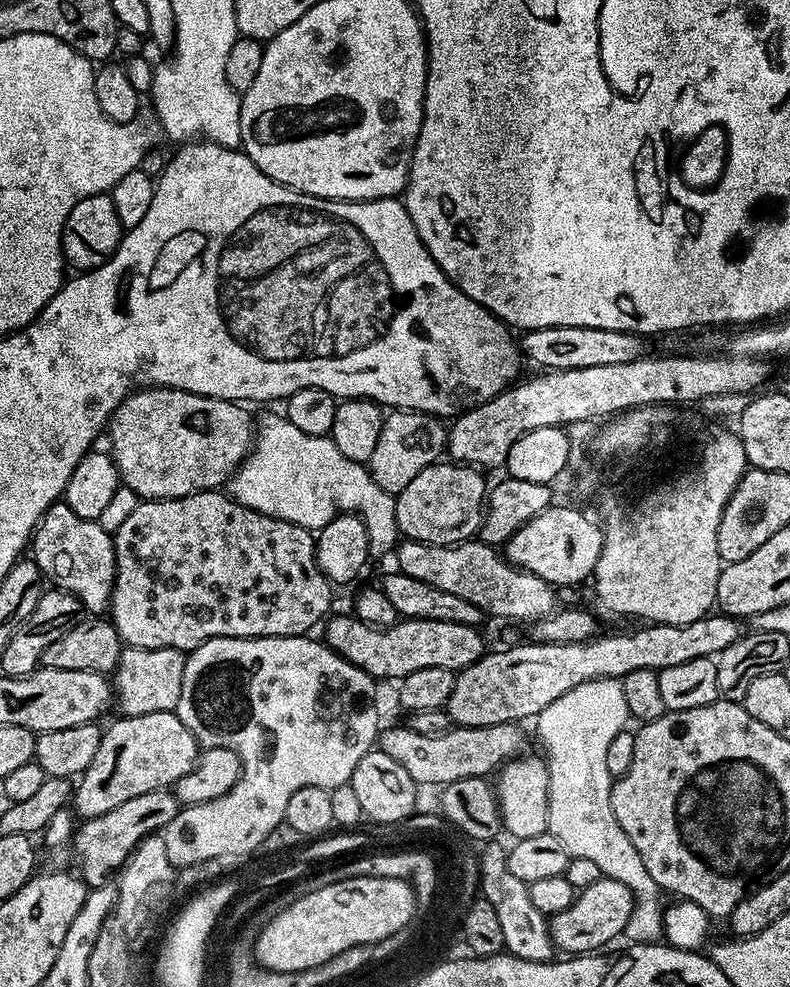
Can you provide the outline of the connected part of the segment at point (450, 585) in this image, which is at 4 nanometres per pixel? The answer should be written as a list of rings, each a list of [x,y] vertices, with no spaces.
[[[479,538],[461,540],[459,544],[427,544],[417,540],[401,539],[394,549],[395,567],[418,582],[438,586],[438,590],[450,590],[466,602],[474,602],[481,613],[497,616],[500,620],[524,620],[531,622],[548,616],[557,607],[557,589],[500,556],[495,547]]]

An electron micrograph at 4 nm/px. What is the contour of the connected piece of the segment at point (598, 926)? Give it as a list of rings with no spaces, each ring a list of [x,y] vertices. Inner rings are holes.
[[[609,876],[603,877],[591,886],[579,889],[576,900],[566,910],[558,910],[550,917],[548,929],[553,945],[564,954],[592,954],[603,944],[608,944],[616,935],[627,929],[630,918],[636,910],[636,899],[632,897],[630,886],[622,886]]]

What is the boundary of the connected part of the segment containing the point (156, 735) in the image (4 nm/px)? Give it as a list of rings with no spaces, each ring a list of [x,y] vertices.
[[[159,712],[158,714],[138,714],[137,716],[121,715],[120,720],[105,727],[100,733],[98,750],[94,754],[94,762],[79,777],[74,788],[75,815],[84,820],[94,818],[98,814],[106,814],[106,810],[114,810],[114,806],[122,806],[122,802],[130,802],[130,798],[138,798],[138,794],[150,794],[175,786],[182,774],[190,774],[190,770],[198,763],[202,751],[194,734],[182,726],[175,712]]]

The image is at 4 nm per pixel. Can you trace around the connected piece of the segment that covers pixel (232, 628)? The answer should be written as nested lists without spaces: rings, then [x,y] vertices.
[[[220,490],[195,492],[189,496],[174,498],[173,500],[140,502],[137,508],[127,515],[126,522],[115,532],[114,543],[116,545],[116,577],[114,578],[110,601],[110,619],[120,635],[121,641],[129,648],[145,648],[146,650],[173,648],[187,654],[214,638],[253,640],[259,636],[307,636],[313,631],[311,628],[316,623],[319,625],[333,611],[331,608],[334,586],[324,577],[322,570],[318,570],[316,541],[313,533],[294,522],[286,522],[250,510],[238,501],[233,500],[231,495]]]

